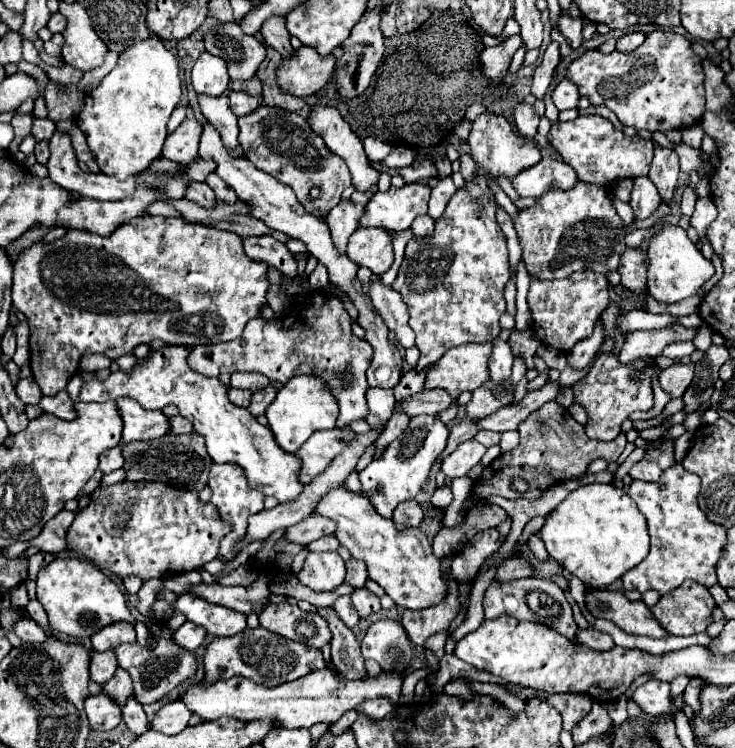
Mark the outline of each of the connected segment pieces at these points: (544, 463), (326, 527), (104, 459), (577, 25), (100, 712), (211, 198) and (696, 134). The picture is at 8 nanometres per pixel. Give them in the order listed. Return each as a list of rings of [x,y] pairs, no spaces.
[[[547,402],[545,406],[541,406],[541,410],[529,414],[529,418],[525,418],[525,422],[519,424],[517,432],[521,436],[519,446],[513,448],[511,452],[501,454],[485,468],[483,476],[473,484],[473,500],[479,502],[489,494],[513,498],[513,488],[511,488],[513,478],[525,478],[525,482],[529,482],[529,490],[521,494],[523,498],[539,498],[551,484],[585,474],[587,466],[597,458],[605,458],[609,464],[617,462],[617,458],[627,446],[625,432],[621,432],[611,442],[597,442],[587,438],[583,426],[575,422],[571,414],[565,408],[561,408],[557,402]]]
[[[309,516],[305,520],[301,520],[297,526],[291,526],[285,534],[283,540],[291,542],[291,544],[301,544],[307,546],[313,540],[319,540],[323,536],[329,536],[335,532],[335,524],[323,516]]]
[[[115,446],[115,448],[109,448],[101,454],[99,458],[99,468],[103,470],[103,474],[109,474],[117,468],[121,468],[125,464],[125,458],[121,454],[121,446]]]
[[[559,14],[557,18],[557,28],[561,30],[561,34],[571,40],[571,48],[577,48],[583,44],[583,38],[581,38],[581,18],[571,18],[567,14]]]
[[[105,692],[97,696],[89,696],[85,700],[85,712],[89,718],[89,728],[95,732],[113,730],[121,722],[119,706]]]
[[[193,182],[193,186],[189,186],[189,190],[187,190],[187,198],[205,206],[205,208],[215,204],[215,194],[205,182]]]
[[[701,124],[683,130],[683,142],[685,142],[687,146],[691,146],[691,148],[701,148],[701,140],[703,140],[703,136],[705,136],[705,132],[703,132]]]

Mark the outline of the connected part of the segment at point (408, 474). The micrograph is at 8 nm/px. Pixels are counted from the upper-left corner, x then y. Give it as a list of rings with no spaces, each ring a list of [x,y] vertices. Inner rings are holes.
[[[415,416],[409,422],[409,432],[401,434],[401,438],[393,440],[391,446],[383,450],[379,458],[375,458],[365,470],[359,472],[359,480],[363,484],[363,494],[369,498],[373,508],[383,516],[391,518],[393,510],[407,500],[413,500],[417,492],[427,484],[431,466],[435,464],[437,456],[447,446],[447,436],[450,431],[437,416]]]

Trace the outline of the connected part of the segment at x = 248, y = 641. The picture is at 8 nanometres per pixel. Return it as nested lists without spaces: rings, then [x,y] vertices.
[[[247,628],[241,634],[229,636],[229,638],[215,638],[211,644],[207,644],[203,654],[203,666],[205,666],[205,678],[203,684],[213,684],[217,680],[227,680],[231,676],[245,676],[257,684],[263,686],[279,686],[281,682],[297,680],[313,670],[319,670],[325,666],[325,660],[321,656],[321,650],[309,648],[305,644],[281,638],[279,634],[273,634],[265,628]]]

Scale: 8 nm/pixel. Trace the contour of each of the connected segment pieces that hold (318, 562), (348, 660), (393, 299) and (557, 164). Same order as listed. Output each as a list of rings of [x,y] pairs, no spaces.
[[[309,552],[297,578],[313,592],[329,592],[343,584],[345,562],[337,552]]]
[[[333,606],[317,608],[317,612],[327,620],[329,630],[333,634],[333,638],[331,638],[331,662],[347,678],[361,678],[365,674],[365,666],[363,666],[363,656],[361,656],[361,650],[359,650],[359,644],[355,640],[353,630],[347,628],[337,618],[337,612],[333,610]]]
[[[373,282],[371,284],[369,296],[371,296],[373,308],[383,318],[383,322],[387,324],[387,328],[395,332],[399,344],[405,350],[411,348],[411,346],[415,346],[415,334],[407,326],[407,306],[401,300],[401,296],[393,288],[383,286],[381,282]]]
[[[543,158],[529,170],[523,170],[513,180],[513,188],[521,194],[521,198],[527,198],[527,196],[539,198],[551,188],[571,190],[577,184],[577,180],[579,178],[569,164],[555,158]]]

